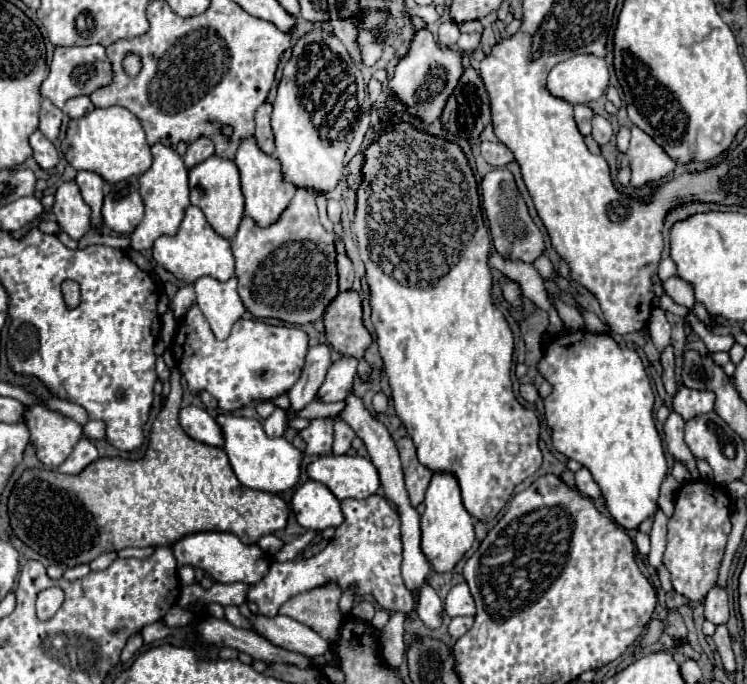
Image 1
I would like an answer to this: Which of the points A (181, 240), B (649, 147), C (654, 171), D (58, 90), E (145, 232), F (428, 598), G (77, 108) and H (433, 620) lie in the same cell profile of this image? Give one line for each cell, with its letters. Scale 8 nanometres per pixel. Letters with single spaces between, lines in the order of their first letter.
A
B C
D
E
F H
G

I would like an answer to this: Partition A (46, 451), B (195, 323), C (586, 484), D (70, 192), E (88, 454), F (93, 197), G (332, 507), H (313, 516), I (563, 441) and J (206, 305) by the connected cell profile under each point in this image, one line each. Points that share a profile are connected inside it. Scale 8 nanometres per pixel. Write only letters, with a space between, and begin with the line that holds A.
A
B
C
D
E
F
G H
I
J

